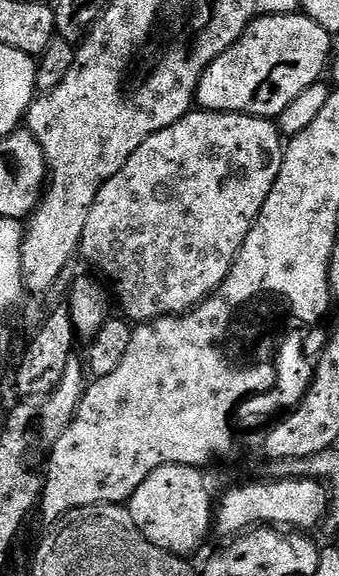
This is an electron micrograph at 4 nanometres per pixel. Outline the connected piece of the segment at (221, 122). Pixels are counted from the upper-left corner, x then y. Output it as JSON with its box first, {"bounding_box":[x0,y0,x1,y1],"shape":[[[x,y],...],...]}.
{"bounding_box":[80,109,284,324],"shape":[[[194,109],[180,121],[176,121],[176,125],[168,125],[168,129],[160,129],[160,133],[148,137],[148,141],[144,141],[144,145],[140,145],[140,149],[136,149],[136,153],[132,153],[132,157],[128,157],[126,164],[103,185],[100,193],[96,193],[96,201],[88,213],[88,221],[84,221],[80,255],[99,271],[97,274],[105,280],[109,290],[114,295],[118,294],[118,303],[122,306],[123,311],[121,314],[131,324],[151,323],[152,320],[165,315],[184,315],[186,312],[194,310],[199,303],[203,303],[209,295],[213,295],[214,290],[226,280],[230,270],[234,267],[236,257],[240,253],[252,225],[258,220],[258,214],[264,201],[268,201],[268,193],[272,193],[272,185],[280,173],[283,154],[284,136],[278,130],[277,122],[260,119],[257,115]]]}

